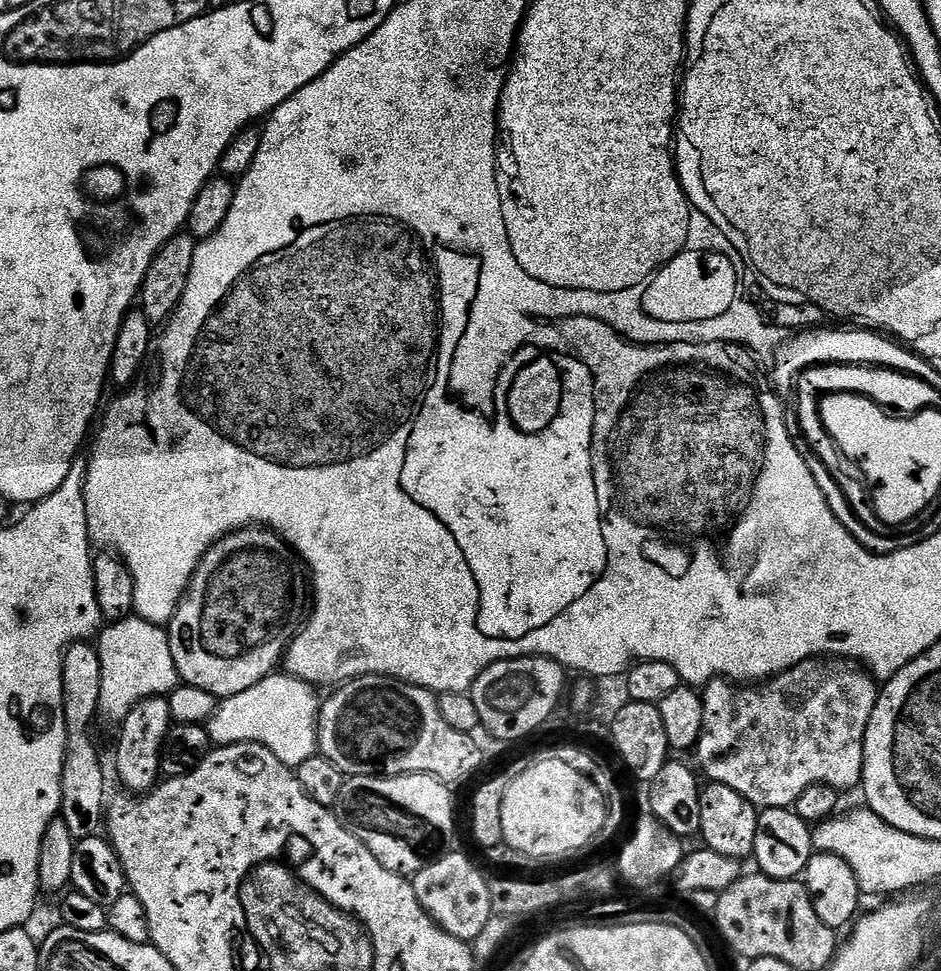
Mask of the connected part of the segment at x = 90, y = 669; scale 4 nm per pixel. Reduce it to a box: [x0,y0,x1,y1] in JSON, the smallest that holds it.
[60,642,106,841]

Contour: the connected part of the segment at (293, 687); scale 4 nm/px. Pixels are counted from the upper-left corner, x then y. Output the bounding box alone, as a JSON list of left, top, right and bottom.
[207,674,321,769]

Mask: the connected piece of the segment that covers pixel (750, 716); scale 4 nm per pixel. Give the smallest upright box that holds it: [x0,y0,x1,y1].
[694,658,878,810]

